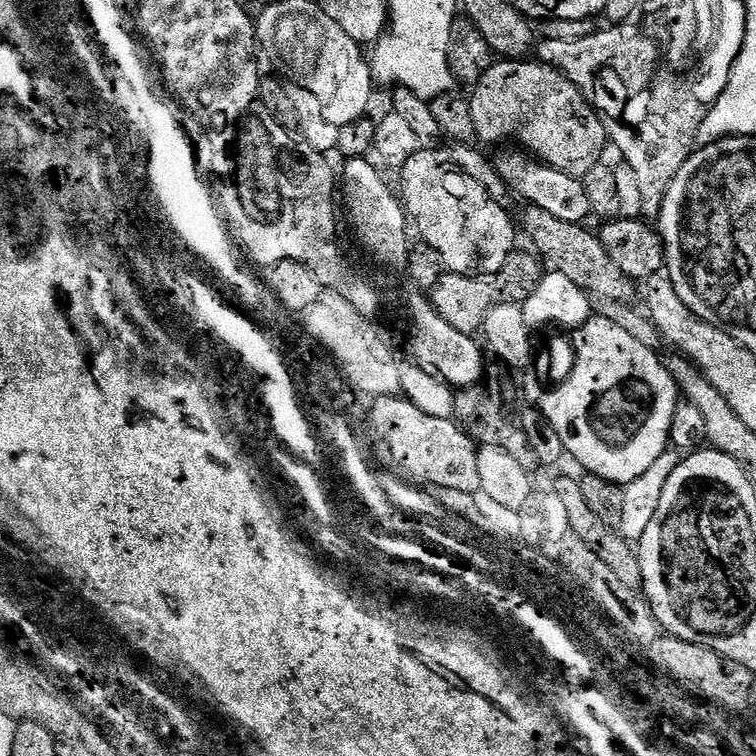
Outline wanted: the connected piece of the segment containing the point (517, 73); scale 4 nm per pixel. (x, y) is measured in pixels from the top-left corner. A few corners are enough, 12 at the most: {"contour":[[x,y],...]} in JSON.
{"contour":[[497,59],[468,104],[481,145],[571,174],[605,146],[574,82]]}

